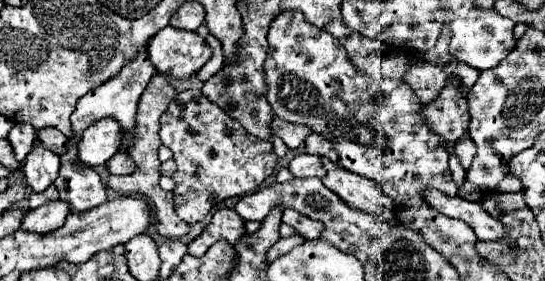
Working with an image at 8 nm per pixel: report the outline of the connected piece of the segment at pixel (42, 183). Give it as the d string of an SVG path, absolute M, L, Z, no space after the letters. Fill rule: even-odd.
M37 142L37 146L33 148L33 152L23 164L23 174L27 178L29 188L33 192L47 190L55 182L59 174L59 166L61 166L59 156L53 154L51 150L45 150L41 142Z

